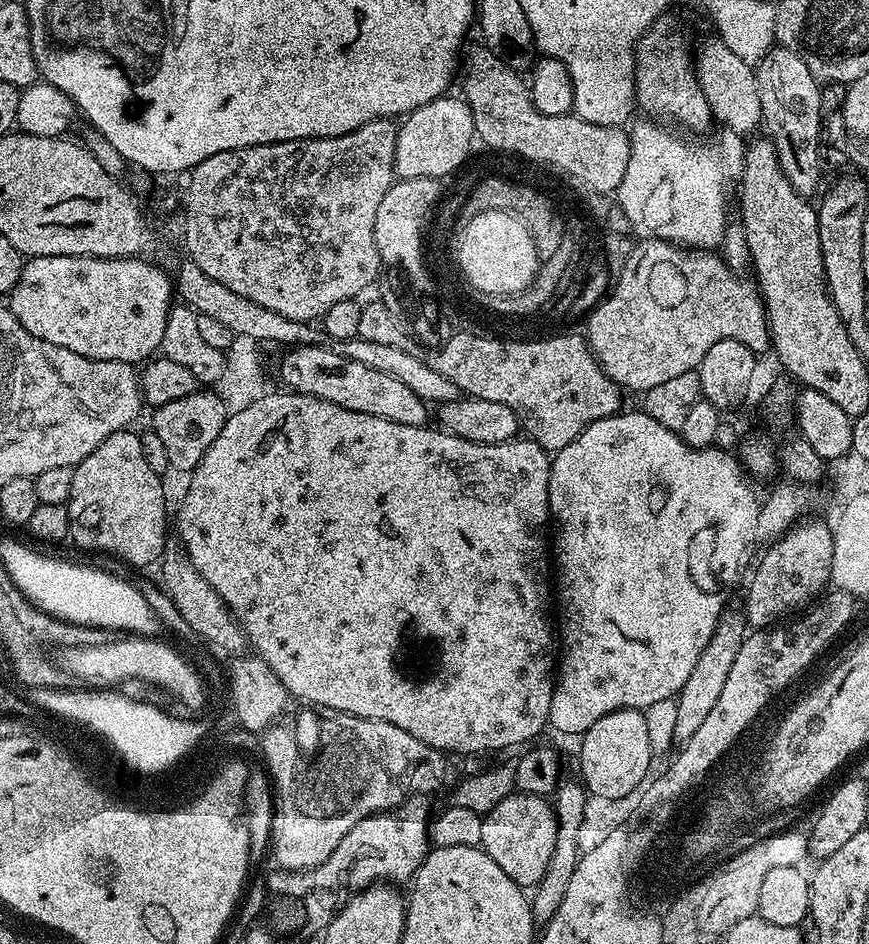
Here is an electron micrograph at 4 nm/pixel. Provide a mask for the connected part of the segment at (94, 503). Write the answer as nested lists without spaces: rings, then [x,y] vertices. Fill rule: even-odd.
[[[132,430],[115,432],[94,450],[81,464],[72,469],[74,483],[70,485],[68,495],[68,534],[71,543],[80,548],[93,548],[96,552],[109,552],[136,568],[144,568],[147,564],[155,565],[159,561],[166,543],[164,527],[169,527],[170,512],[164,501],[164,484],[161,473],[150,470],[146,463],[146,454],[142,454],[142,442]]]

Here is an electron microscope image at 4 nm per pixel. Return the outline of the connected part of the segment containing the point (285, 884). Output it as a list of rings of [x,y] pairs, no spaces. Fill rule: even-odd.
[[[423,795],[415,796],[393,811],[376,812],[362,818],[362,822],[355,824],[350,834],[342,838],[334,854],[330,854],[322,866],[314,866],[305,872],[280,870],[280,888],[288,888],[288,892],[296,892],[296,896],[304,896],[312,924],[327,928],[357,892],[371,888],[373,884],[391,882],[400,886],[403,880],[408,882],[415,877],[420,863],[430,851],[428,804]]]

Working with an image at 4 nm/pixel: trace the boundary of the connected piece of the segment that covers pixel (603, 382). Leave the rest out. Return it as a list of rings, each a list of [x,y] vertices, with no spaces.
[[[472,330],[469,336],[457,336],[456,340],[448,344],[448,348],[439,349],[434,359],[434,367],[443,377],[448,378],[450,382],[457,384],[459,391],[466,396],[474,398],[486,398],[486,402],[502,402],[502,406],[510,406],[510,410],[516,412],[517,418],[520,420],[521,429],[537,444],[542,445],[545,452],[555,454],[559,452],[562,446],[566,446],[570,442],[574,442],[582,434],[582,430],[586,430],[586,426],[590,426],[594,422],[598,422],[607,416],[614,416],[621,411],[620,395],[622,389],[620,385],[615,384],[612,379],[602,370],[602,366],[596,360],[596,355],[588,349],[587,339],[583,335],[580,336],[560,336],[561,334],[552,334],[547,338],[538,341],[520,341],[513,338],[497,338],[495,335],[480,336],[479,331]]]

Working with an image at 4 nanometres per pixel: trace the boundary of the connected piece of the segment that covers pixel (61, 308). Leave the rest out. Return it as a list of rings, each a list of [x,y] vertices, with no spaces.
[[[34,256],[24,261],[24,269],[20,275],[20,281],[14,285],[6,300],[8,311],[34,334],[34,338],[42,338],[42,342],[54,342],[54,346],[62,346],[62,350],[74,350],[74,354],[82,354],[91,360],[113,360],[114,362],[126,362],[133,366],[147,361],[153,355],[152,352],[161,347],[166,334],[166,322],[168,312],[174,307],[174,280],[171,275],[164,273],[165,269],[159,264],[153,264],[150,260],[142,260],[134,256],[122,258],[94,258],[93,256]]]

